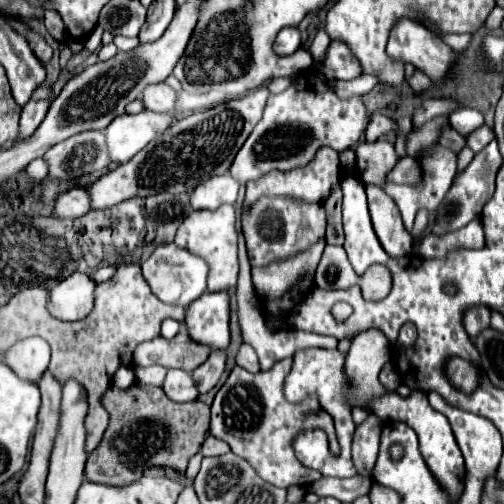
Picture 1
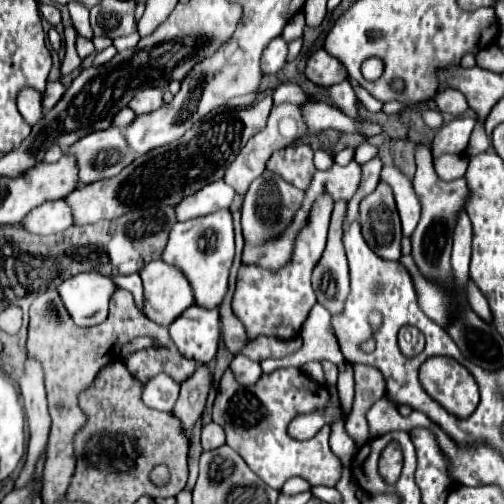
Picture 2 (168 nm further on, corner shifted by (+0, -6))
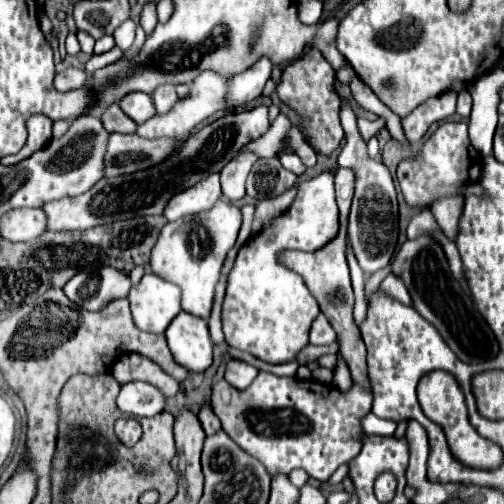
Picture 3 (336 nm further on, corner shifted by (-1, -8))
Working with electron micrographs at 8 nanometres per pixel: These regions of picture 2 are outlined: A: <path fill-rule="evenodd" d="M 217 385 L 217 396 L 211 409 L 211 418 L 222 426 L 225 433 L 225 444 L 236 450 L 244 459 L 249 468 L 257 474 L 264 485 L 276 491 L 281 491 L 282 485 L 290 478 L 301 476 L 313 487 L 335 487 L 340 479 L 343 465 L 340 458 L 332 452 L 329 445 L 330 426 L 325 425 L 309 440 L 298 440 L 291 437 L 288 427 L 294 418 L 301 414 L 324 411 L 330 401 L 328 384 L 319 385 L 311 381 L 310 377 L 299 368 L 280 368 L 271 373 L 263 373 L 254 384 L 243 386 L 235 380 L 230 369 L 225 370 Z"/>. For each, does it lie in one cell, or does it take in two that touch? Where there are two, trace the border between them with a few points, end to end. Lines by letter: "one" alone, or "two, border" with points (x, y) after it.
A: one

